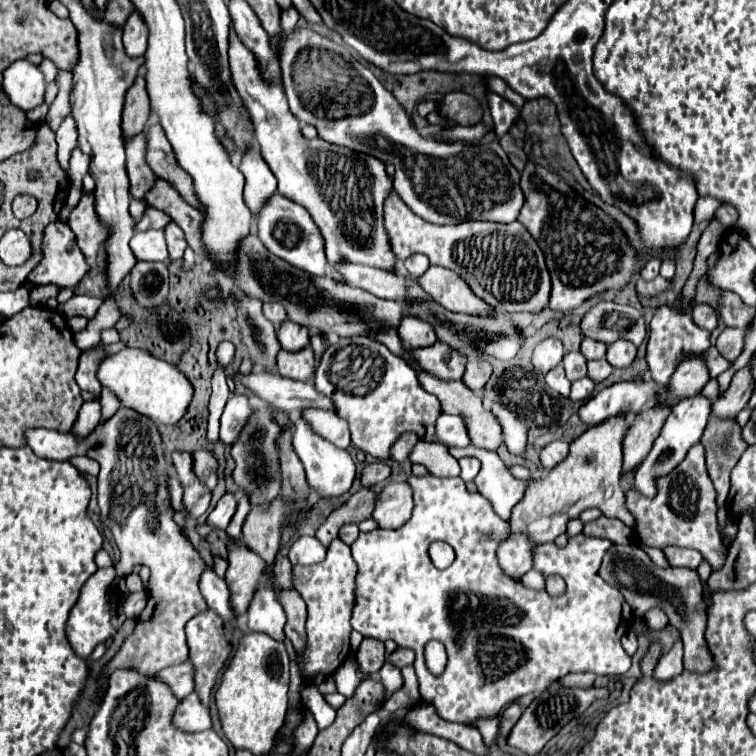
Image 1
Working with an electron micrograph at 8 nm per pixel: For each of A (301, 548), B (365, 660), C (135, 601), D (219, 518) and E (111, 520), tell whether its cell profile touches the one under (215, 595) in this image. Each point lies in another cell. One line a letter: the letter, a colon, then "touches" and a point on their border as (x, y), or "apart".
A: apart
B: apart
C: apart
D: apart
E: touches (200, 591)

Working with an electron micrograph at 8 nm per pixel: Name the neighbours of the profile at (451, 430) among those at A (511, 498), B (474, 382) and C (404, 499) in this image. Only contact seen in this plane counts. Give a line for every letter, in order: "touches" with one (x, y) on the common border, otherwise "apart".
A: touches (459, 447)
B: apart
C: apart

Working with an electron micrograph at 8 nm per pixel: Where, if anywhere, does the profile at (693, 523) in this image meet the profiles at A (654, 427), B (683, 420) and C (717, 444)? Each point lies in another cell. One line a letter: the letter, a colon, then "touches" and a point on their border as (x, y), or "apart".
A: apart
B: touches (662, 476)
C: touches (709, 474)

